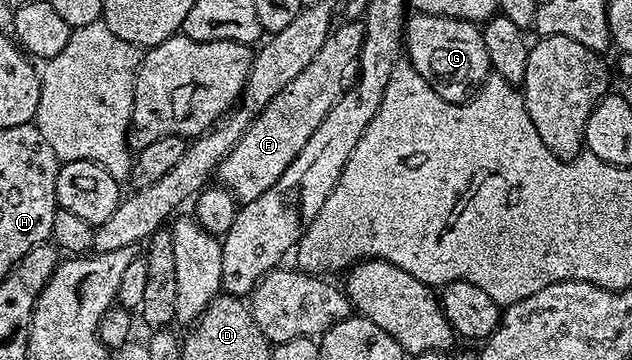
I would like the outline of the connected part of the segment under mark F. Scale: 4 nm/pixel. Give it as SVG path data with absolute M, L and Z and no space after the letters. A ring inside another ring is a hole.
M348 19L345 25L337 24L322 43L322 51L314 55L313 61L266 103L266 107L246 127L242 139L222 159L215 176L220 177L219 184L227 189L237 202L253 201L262 195L262 191L270 191L274 183L278 183L278 175L294 163L298 151L306 147L306 139L318 131L318 123L326 119L330 107L342 99L342 95L356 81L358 62L362 43L364 42L364 23L360 19Z

